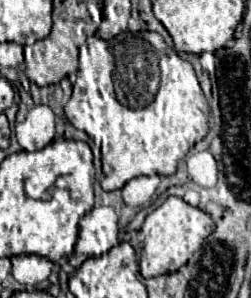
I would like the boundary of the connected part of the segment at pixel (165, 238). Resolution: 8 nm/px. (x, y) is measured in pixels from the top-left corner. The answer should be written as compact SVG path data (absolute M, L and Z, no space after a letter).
M168 196L168 200L152 214L148 214L142 224L140 236L144 236L144 240L142 240L140 274L144 278L152 278L178 270L202 246L202 242L210 236L212 230L214 230L214 222L206 212L186 204L178 196Z

